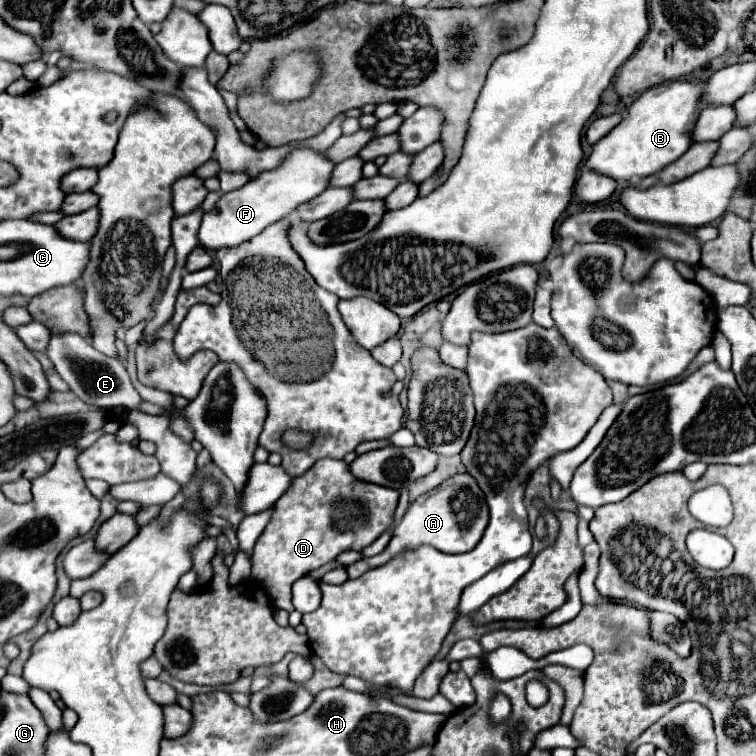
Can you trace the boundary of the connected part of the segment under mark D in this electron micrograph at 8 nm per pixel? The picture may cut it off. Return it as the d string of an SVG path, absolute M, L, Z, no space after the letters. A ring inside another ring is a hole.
M333 458L317 460L303 476L293 478L287 492L275 502L271 520L269 520L267 528L263 530L263 534L259 536L253 556L251 556L251 562L253 562L251 576L257 578L259 582L263 582L275 608L293 612L293 582L297 578L309 574L311 570L315 570L327 562L333 562L337 558L337 554L343 550L359 552L365 546L369 546L371 542L375 542L387 530L387 526L393 522L393 512L397 508L397 500L399 500L399 492L393 488L355 480L353 474L349 474L349 468L343 460L333 460Z

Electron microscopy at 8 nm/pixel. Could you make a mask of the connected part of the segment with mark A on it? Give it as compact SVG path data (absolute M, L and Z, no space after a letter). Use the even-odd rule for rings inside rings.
M467 472L455 474L455 476L447 478L435 490L431 490L431 492L419 496L415 502L411 502L403 520L395 526L391 542L387 544L387 548L381 554L377 554L373 558L361 558L361 560L349 564L345 570L347 570L349 578L357 578L357 576L365 574L367 570L385 564L395 554L399 554L399 550L411 550L421 544L429 544L445 554L461 554L465 550L471 550L481 540L481 534L485 532L487 522L489 522L489 506L485 502L481 488L477 486L475 478Z

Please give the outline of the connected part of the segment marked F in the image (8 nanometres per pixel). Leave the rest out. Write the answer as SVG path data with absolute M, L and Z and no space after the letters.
M305 148L293 150L277 170L263 172L257 180L247 182L243 188L223 194L215 204L217 208L203 214L203 222L199 228L199 244L205 250L219 250L239 246L251 240L253 236L261 234L269 224L293 214L299 204L319 196L329 186L331 170L333 162L329 162L323 154Z

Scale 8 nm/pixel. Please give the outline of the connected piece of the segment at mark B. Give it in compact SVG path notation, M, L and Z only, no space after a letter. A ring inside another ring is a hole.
M673 80L645 90L629 106L625 118L593 146L589 158L585 160L585 170L609 176L621 184L631 182L635 176L645 178L661 172L691 144L689 132L701 112L701 90L703 82L689 80Z

